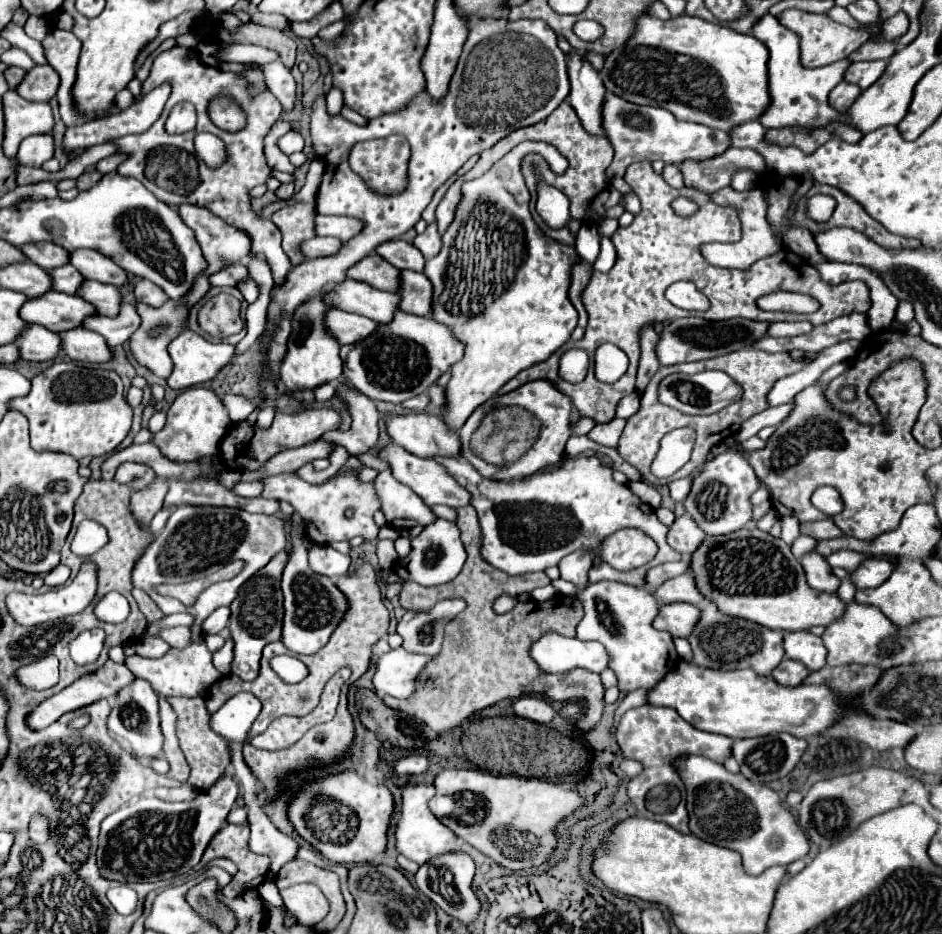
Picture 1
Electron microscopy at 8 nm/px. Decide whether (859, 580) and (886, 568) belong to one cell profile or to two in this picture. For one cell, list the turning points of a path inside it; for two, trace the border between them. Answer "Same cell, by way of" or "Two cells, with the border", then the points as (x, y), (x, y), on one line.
Same cell, by way of (862, 578)

